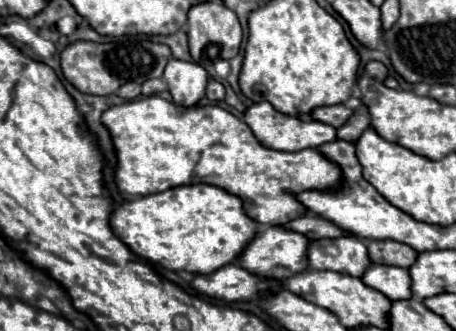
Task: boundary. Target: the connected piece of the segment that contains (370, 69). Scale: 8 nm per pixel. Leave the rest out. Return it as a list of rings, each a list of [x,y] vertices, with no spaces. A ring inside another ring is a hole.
[[[368,62],[368,64],[366,64],[366,68],[364,68],[364,72],[366,72],[370,78],[378,80],[378,82],[384,82],[384,78],[388,76],[386,66],[384,66],[382,62]]]

